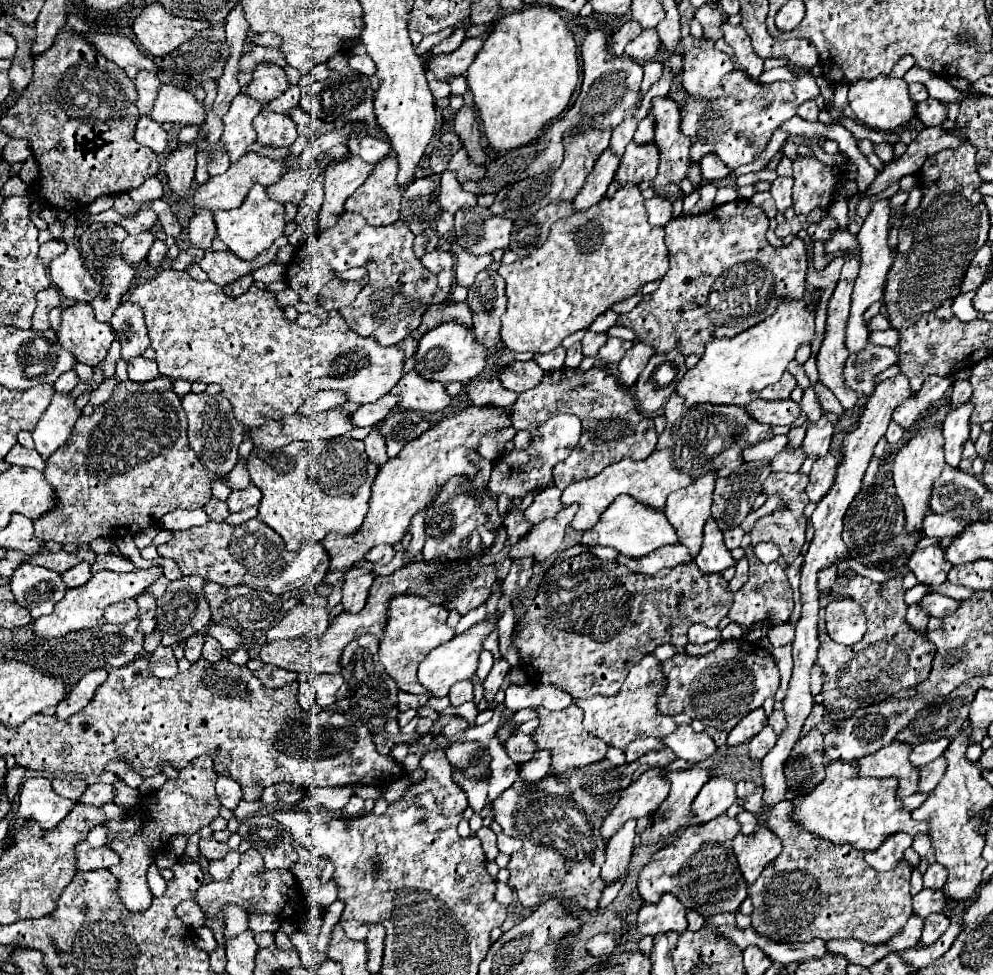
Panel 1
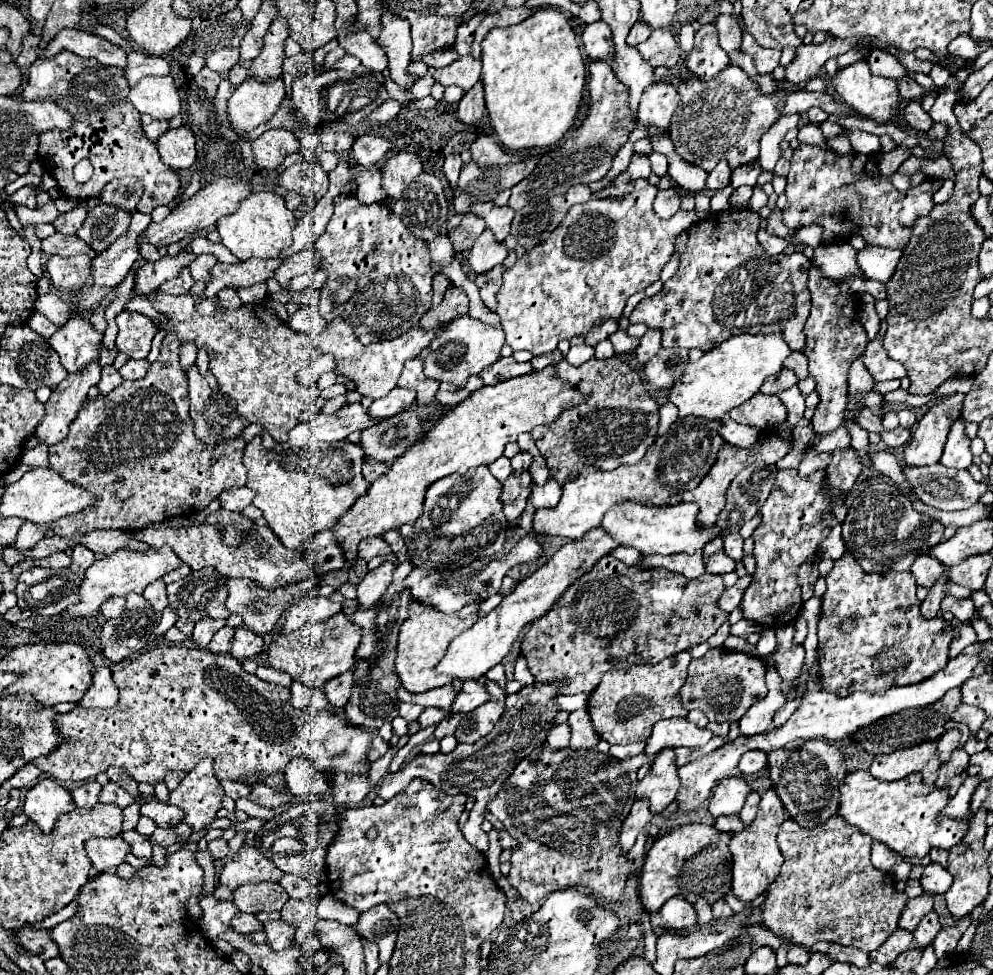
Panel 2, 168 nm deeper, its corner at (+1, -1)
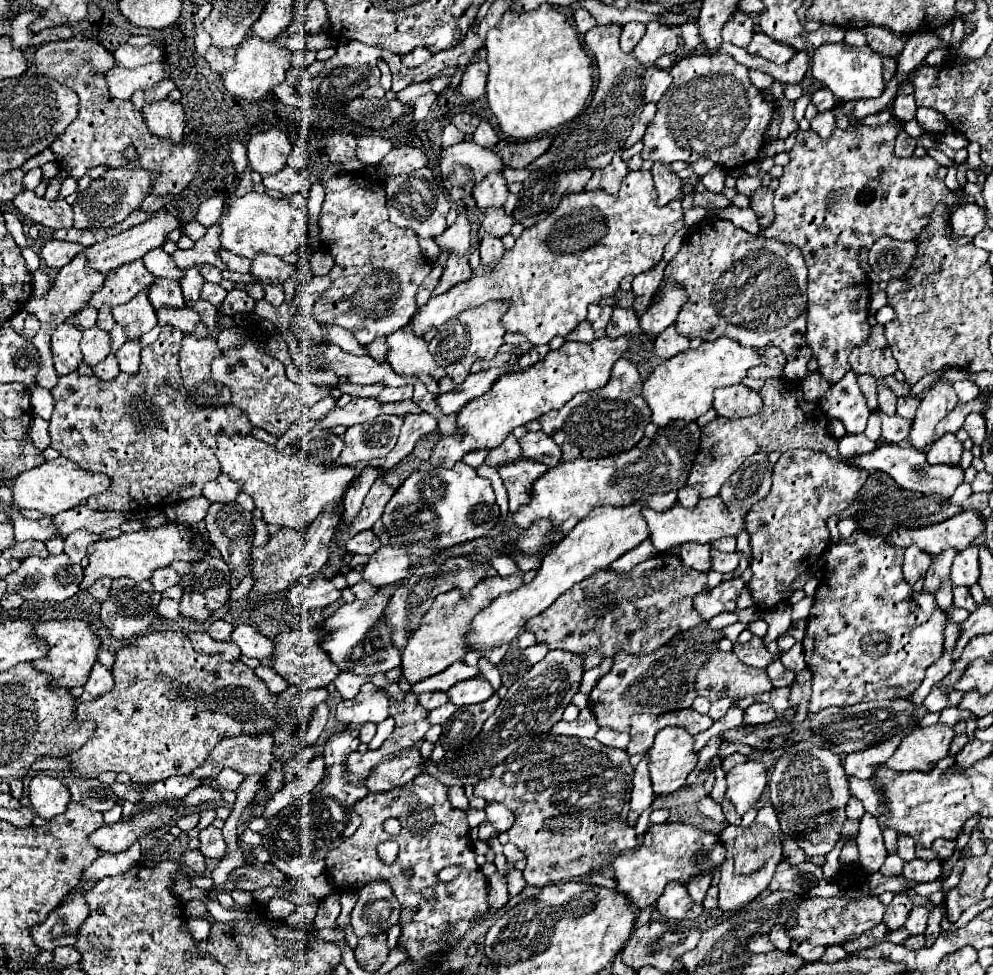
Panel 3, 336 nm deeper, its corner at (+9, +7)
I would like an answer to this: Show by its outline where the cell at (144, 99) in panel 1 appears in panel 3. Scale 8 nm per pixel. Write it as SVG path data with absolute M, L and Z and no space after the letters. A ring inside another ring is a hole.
M120 45L114 51L114 59L122 67L134 69L134 67L142 67L142 65L148 65L148 63L154 63L154 61L162 61L162 51L156 45L144 45L144 47Z

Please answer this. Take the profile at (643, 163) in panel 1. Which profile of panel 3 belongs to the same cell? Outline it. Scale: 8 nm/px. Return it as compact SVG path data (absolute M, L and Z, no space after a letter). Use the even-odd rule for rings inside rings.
M618 151L608 167L592 173L586 189L588 191L604 189L606 193L618 193L626 175L628 175L628 163L622 159L622 153Z

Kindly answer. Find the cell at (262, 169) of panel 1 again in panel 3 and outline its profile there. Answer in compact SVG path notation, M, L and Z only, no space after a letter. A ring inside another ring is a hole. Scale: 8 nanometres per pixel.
M166 207L156 211L148 221L140 223L140 225L134 225L122 233L118 233L116 237L108 237L106 241L100 241L92 247L86 249L86 259L88 259L88 265L96 271L112 271L112 269L118 269L122 267L124 263L130 263L130 261L136 261L136 259L142 259L148 251L156 249L156 247L162 247L164 239L168 237L170 231L174 229L180 229L182 227L182 219L174 217Z

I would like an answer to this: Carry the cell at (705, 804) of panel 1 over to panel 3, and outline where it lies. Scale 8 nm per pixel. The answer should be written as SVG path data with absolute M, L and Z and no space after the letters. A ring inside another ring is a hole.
M746 761L746 763L730 769L726 773L726 781L728 781L728 787L726 787L724 797L740 813L744 813L750 805L754 805L760 799L764 787L768 783L766 765L760 761Z

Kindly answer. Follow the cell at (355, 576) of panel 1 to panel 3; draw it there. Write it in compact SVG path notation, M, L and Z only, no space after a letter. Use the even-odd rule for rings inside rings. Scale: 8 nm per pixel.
M386 545L370 555L370 561L364 565L362 577L364 581L376 587L386 587L408 577L410 575L408 569L410 569L408 553L398 545Z

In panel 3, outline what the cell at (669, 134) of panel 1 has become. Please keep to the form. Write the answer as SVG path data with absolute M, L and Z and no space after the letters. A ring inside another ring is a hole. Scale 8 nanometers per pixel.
M648 67L644 75L644 87L646 87L644 103L658 103L664 91L670 87L670 83L672 83L672 77L668 71L658 67Z

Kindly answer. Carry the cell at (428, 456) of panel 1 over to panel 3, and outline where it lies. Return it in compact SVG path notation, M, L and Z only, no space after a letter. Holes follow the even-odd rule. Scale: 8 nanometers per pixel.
M602 337L594 339L592 343L566 341L558 351L548 351L548 355L540 359L536 365L502 375L502 379L496 381L482 397L468 401L458 411L456 433L452 435L438 433L440 443L432 447L430 459L420 461L416 457L408 457L394 469L380 471L378 479L384 479L390 487L398 489L412 471L430 471L432 467L440 465L454 467L454 463L460 461L470 451L498 447L512 433L514 427L526 425L528 421L534 421L552 409L564 407L580 391L592 391L604 387L604 383L608 383L610 379L612 365L628 349L628 341L630 337L616 337L616 339Z

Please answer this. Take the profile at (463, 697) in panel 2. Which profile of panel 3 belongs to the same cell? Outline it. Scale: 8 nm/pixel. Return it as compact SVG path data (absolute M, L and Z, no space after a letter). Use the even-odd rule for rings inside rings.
M478 675L478 679L466 679L452 685L448 689L448 701L454 703L456 707L462 707L462 705L472 705L472 703L482 703L492 693L494 693L492 685L484 677Z

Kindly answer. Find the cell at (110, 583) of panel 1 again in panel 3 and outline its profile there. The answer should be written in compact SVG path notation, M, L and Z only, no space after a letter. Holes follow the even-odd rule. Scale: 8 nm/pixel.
M168 521L168 525L156 527L156 529L142 529L136 533L122 533L118 539L100 539L96 543L92 543L92 547L88 547L88 567L84 569L84 579L80 583L80 589L88 589L96 579L102 577L110 577L110 579L118 579L118 577L130 577L136 583L150 579L154 569L166 567L176 559L182 561L196 561L208 555L208 551L194 547L190 543L192 533L190 527L178 521Z

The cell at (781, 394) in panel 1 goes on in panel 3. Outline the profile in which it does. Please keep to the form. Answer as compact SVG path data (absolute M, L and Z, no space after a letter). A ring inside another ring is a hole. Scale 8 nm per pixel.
M780 355L780 357L774 357L774 359L766 359L762 361L758 367L752 367L748 371L748 377L754 377L754 379L774 379L774 377L782 377L782 369L784 369L784 363L786 363L786 357Z

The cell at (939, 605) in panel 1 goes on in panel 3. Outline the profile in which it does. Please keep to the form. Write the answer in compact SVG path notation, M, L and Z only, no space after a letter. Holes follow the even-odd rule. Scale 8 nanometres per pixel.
M952 587L952 595L954 595L954 607L964 607L968 611L976 609L976 603L974 603L968 587Z

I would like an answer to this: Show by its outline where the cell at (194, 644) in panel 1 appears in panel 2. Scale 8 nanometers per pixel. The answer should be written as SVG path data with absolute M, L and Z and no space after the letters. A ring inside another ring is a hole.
M204 617L204 619L200 619L200 621L194 625L192 641L194 641L198 647L206 649L208 643L210 643L210 639L214 637L214 633L220 631L224 625L226 625L226 619L210 619L210 617Z

